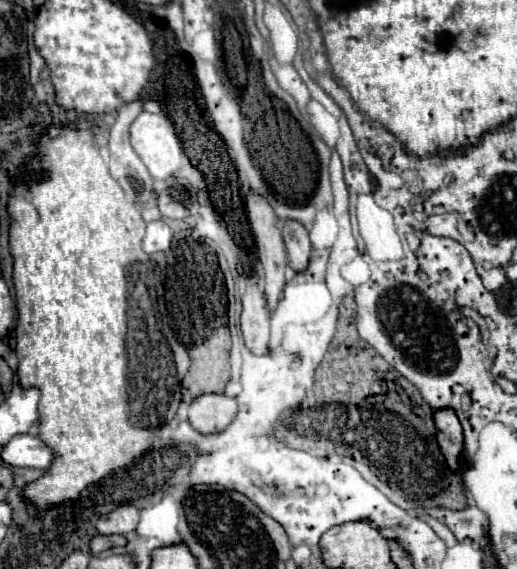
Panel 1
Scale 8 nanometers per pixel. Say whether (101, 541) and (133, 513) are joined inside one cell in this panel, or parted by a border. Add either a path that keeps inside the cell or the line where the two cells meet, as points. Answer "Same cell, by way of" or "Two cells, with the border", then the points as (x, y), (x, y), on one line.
Two cells, with the border (97, 533), (103, 534), (103, 536), (124, 535), (125, 537), (127, 537)

